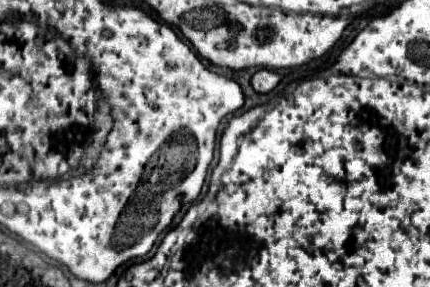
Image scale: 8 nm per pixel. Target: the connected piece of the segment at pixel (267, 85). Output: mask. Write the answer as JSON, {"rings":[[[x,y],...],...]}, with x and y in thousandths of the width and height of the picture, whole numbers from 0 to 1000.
{"rings":[[[605,240],[586,261],[586,303],[595,324],[628,324],[651,289],[651,261],[628,240]]]}

